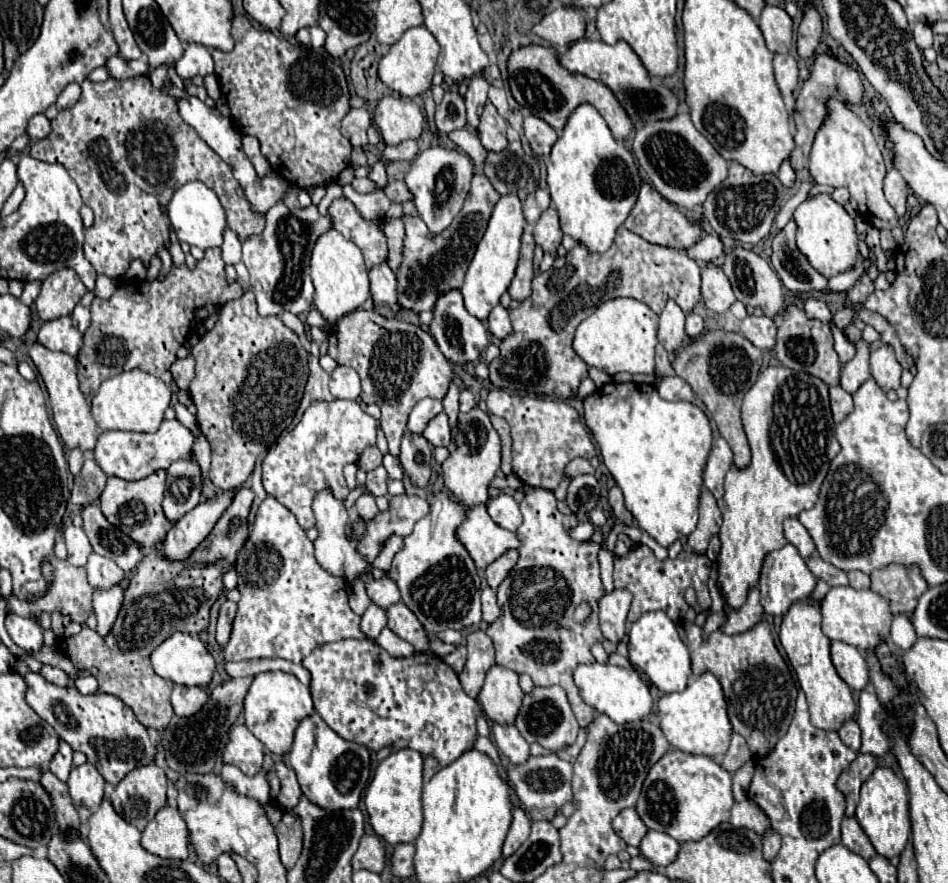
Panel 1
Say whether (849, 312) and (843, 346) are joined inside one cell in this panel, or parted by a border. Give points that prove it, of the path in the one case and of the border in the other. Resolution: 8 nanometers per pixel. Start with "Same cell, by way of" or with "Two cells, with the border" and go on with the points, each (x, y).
Two cells, with the border (832, 324), (844, 330)

